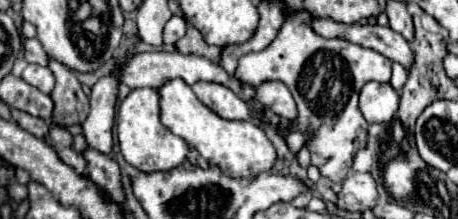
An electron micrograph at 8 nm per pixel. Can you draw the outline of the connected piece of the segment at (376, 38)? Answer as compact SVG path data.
M312 18L312 28L326 38L346 38L354 44L360 44L364 48L376 50L384 54L388 60L398 62L406 68L406 72L414 66L414 52L402 36L398 36L390 26L360 26L360 24L334 24L334 20L318 20Z

